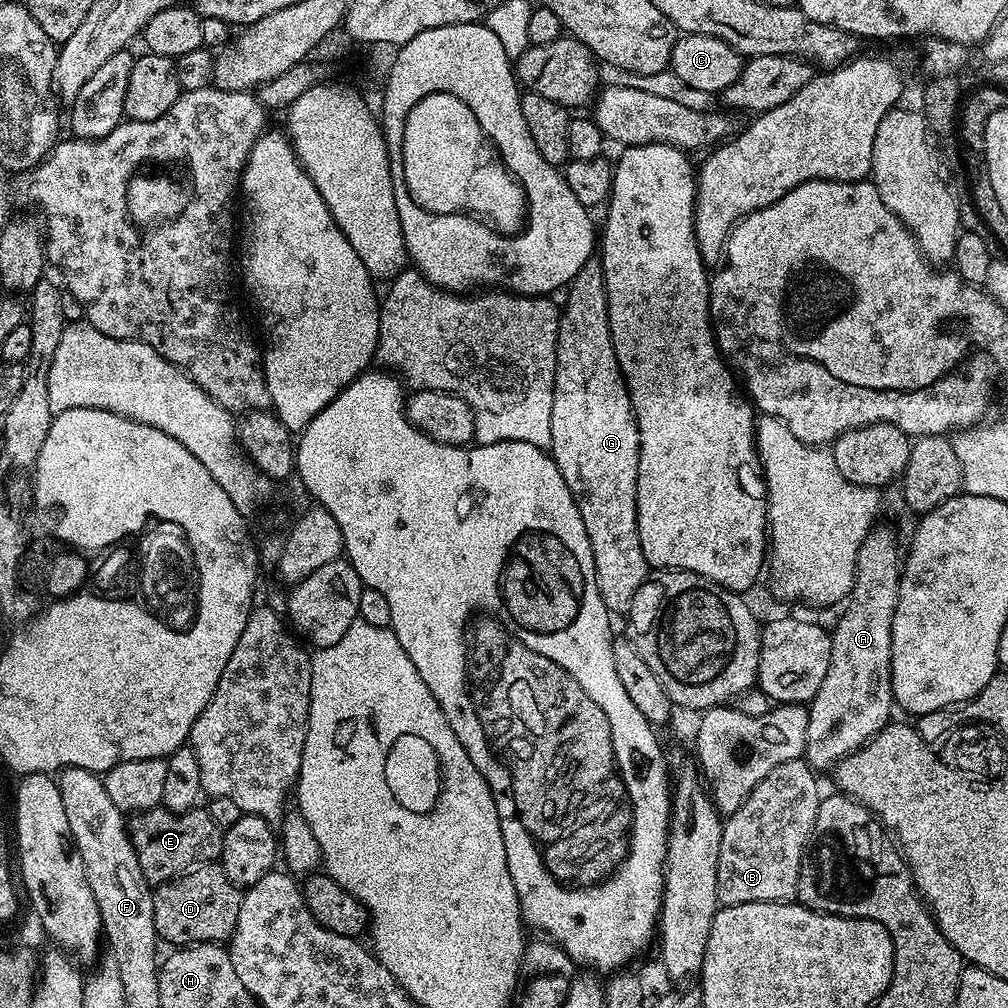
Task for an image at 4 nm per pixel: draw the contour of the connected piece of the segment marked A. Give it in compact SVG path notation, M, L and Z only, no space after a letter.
M875 527L858 552L856 581L844 613L831 629L830 666L818 694L807 705L806 759L813 769L835 765L864 747L889 723L892 698L892 619L900 597L902 552L888 528Z

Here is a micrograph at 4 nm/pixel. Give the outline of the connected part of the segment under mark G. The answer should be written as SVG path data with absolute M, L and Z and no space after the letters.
M599 258L586 261L568 285L566 295L568 297L562 300L556 343L556 373L550 410L550 455L562 478L566 478L566 486L570 486L578 514L582 514L582 522L586 525L586 538L590 538L590 550L594 554L598 594L602 594L602 602L609 613L624 614L631 606L634 594L638 594L645 580L649 579L650 566L642 554L636 517L640 431L632 415L632 396L628 393L628 383L620 373L618 358L614 354L608 325L606 278Z

